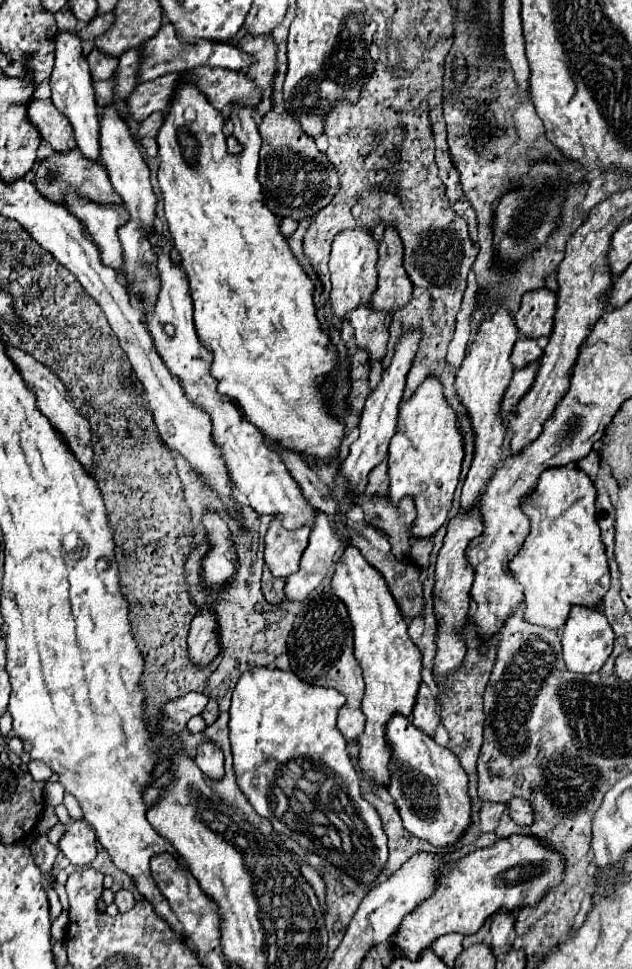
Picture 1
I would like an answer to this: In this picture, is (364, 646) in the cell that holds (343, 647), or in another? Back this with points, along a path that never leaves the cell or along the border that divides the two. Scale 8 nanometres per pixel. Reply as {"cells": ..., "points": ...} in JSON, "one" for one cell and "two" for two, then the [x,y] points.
{"cells":"two","points":[[336,594],[347,606],[353,626],[354,654],[360,663],[365,682],[365,692],[361,701]]}

